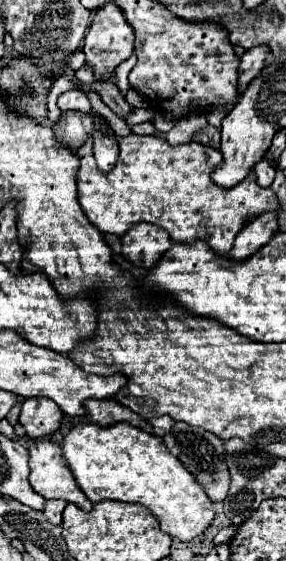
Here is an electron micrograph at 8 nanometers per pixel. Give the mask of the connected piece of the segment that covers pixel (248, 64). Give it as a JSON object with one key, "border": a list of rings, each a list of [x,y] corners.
{"border":[[[266,45],[252,47],[242,55],[240,67],[238,67],[238,73],[240,73],[240,79],[238,79],[240,85],[238,87],[240,87],[240,91],[244,91],[246,85],[260,73],[268,55],[270,55],[270,47],[266,47]]]}

